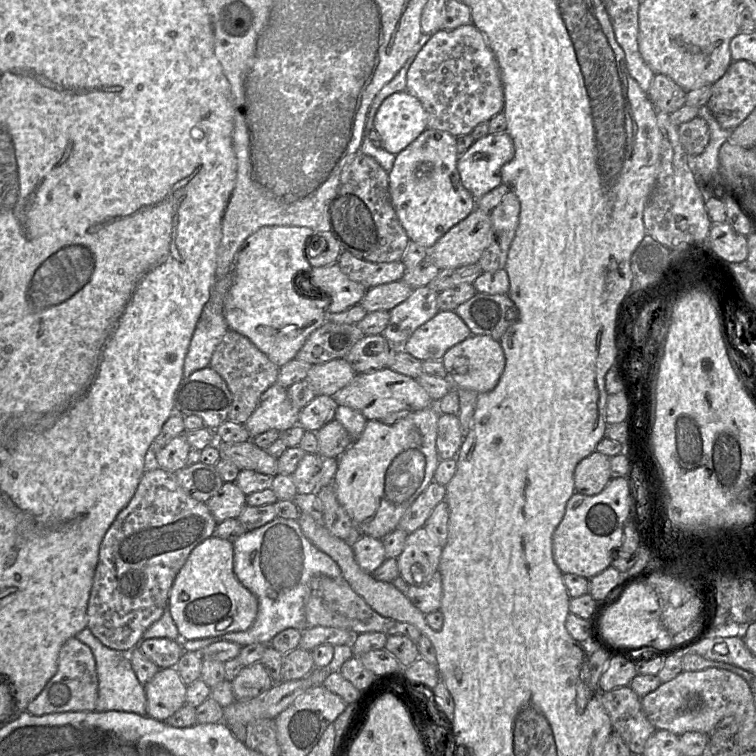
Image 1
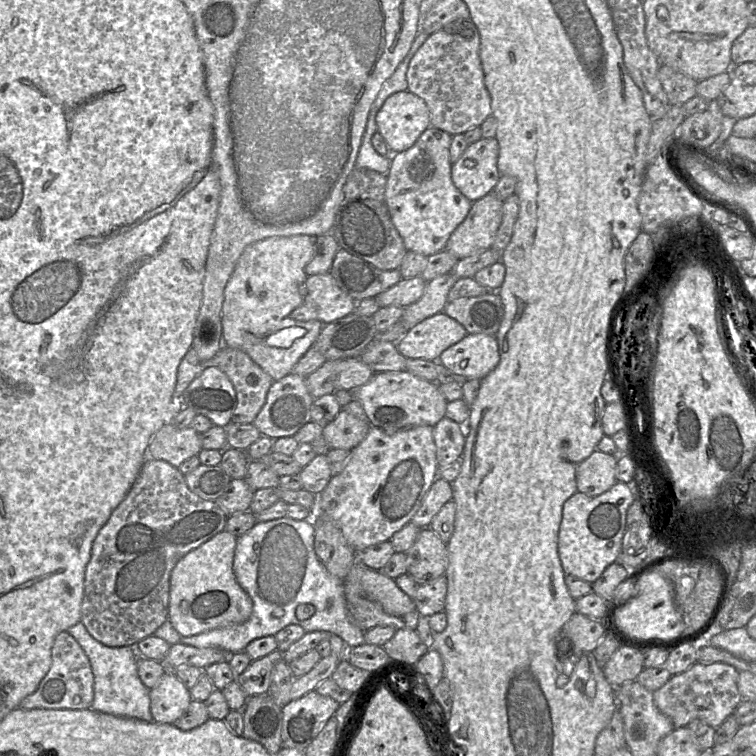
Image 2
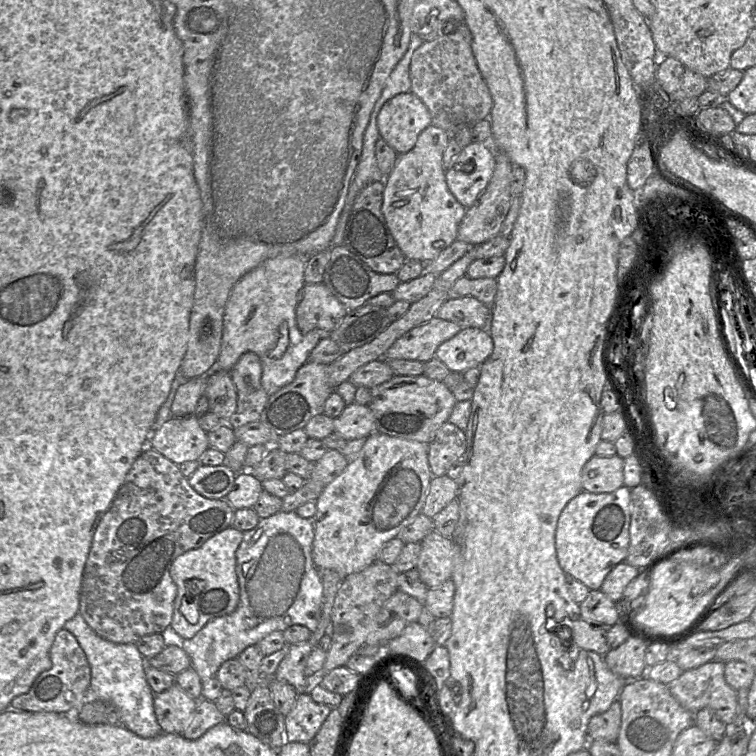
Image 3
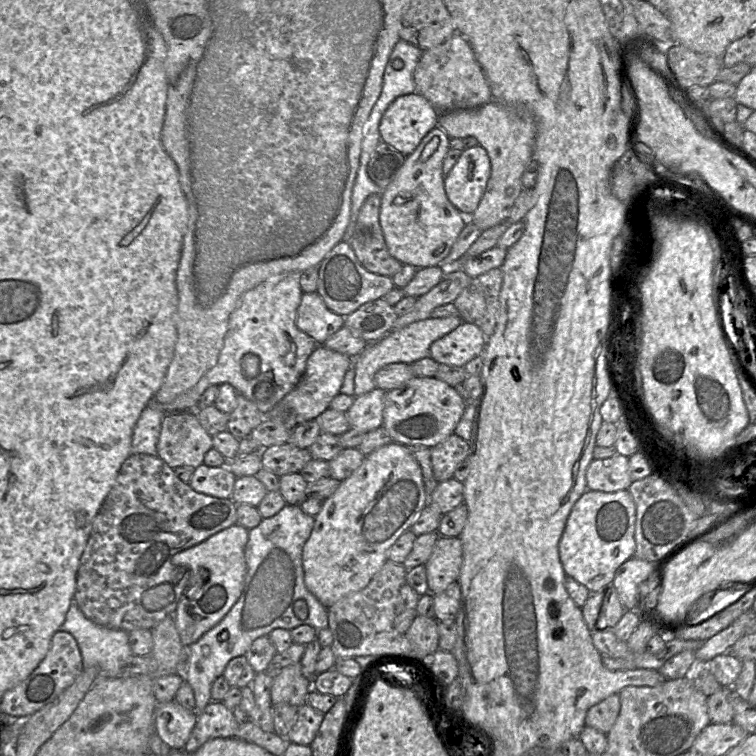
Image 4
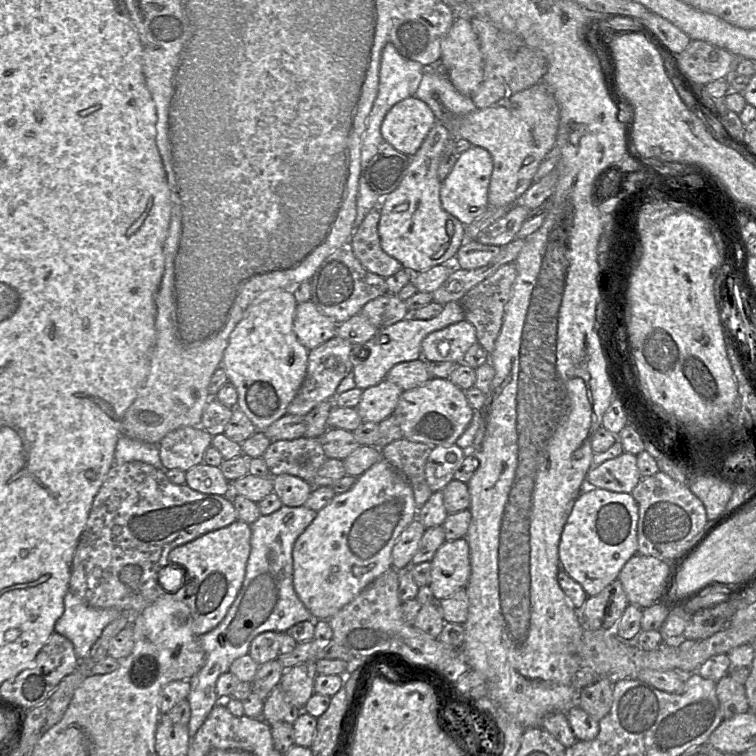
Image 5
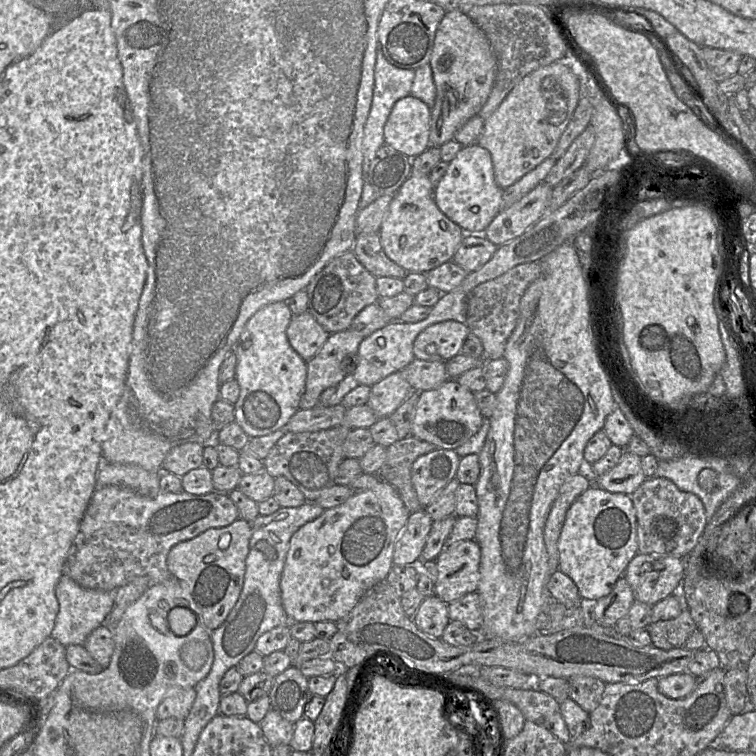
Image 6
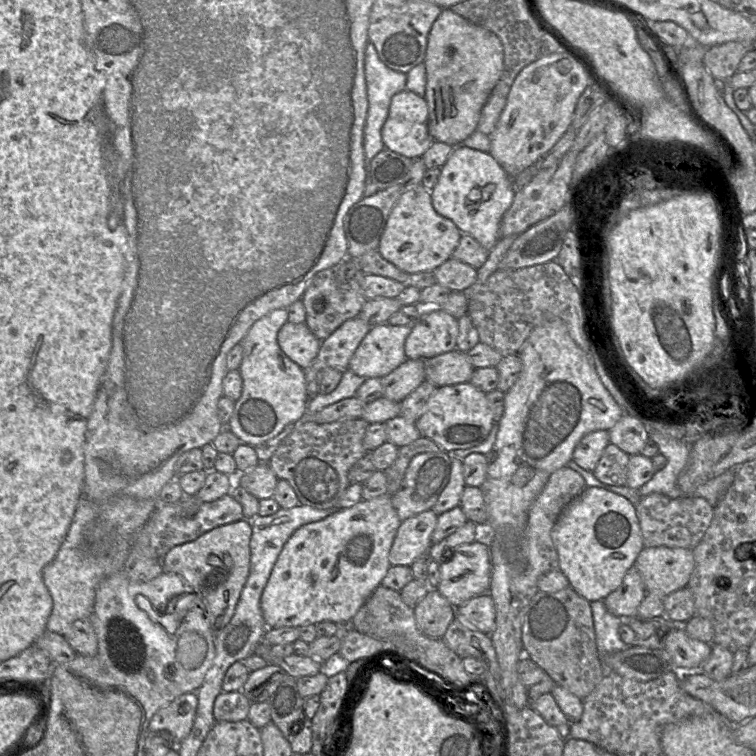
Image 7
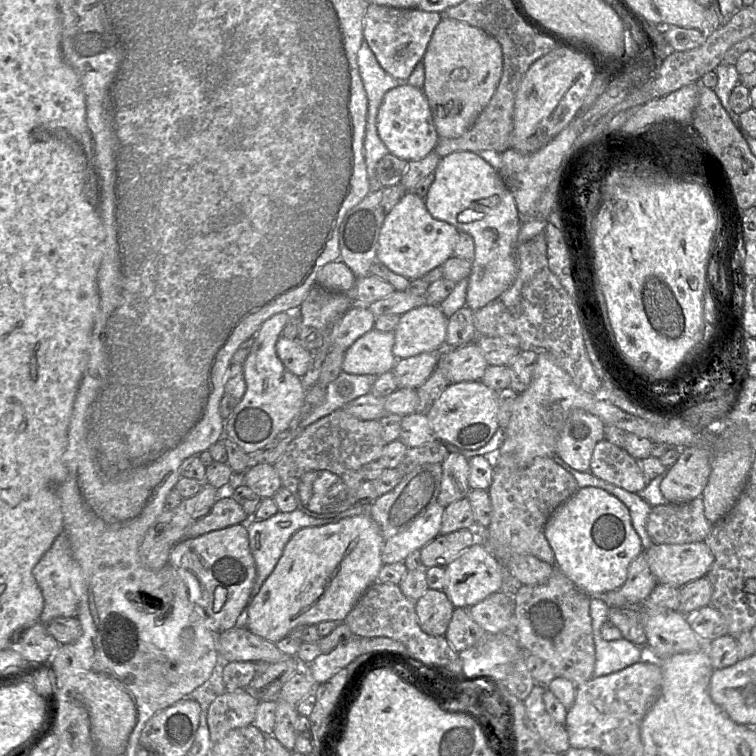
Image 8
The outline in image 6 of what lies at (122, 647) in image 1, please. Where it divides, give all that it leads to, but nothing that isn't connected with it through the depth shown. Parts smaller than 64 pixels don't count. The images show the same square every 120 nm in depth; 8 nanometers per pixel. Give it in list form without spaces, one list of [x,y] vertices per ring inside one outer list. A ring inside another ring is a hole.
[[[100,487],[95,489],[81,520],[68,555],[66,573],[81,587],[91,590],[117,590],[140,576],[148,578],[151,586],[159,584],[172,577],[167,567],[167,555],[171,547],[209,528],[228,526],[239,516],[239,510],[228,493],[212,491],[195,495],[182,490],[179,493],[160,492],[156,497],[149,498],[126,487]]]

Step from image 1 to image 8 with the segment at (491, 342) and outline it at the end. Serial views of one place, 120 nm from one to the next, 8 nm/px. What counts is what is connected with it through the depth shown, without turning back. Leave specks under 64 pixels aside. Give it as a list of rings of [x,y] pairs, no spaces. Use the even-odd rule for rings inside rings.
[[[424,303],[400,316],[394,330],[397,360],[446,348],[448,318],[436,304]]]

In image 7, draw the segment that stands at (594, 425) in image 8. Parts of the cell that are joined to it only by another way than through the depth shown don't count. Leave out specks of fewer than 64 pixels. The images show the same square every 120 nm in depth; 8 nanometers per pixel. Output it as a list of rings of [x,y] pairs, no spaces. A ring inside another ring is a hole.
[[[606,430],[588,433],[576,445],[572,460],[581,468],[593,472],[609,443],[609,433]]]

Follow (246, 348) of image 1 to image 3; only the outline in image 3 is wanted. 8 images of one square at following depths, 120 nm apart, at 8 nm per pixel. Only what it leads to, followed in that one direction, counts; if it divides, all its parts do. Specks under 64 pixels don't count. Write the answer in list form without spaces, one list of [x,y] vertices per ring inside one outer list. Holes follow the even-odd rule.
[[[243,353],[228,373],[235,385],[237,404],[227,424],[236,429],[260,419],[269,395],[261,385],[262,364],[257,354]]]

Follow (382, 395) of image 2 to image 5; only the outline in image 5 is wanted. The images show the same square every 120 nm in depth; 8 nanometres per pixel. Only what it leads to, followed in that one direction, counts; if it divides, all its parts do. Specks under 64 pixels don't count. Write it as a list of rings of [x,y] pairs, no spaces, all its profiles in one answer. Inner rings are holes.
[[[432,377],[420,386],[403,391],[392,414],[397,419],[402,438],[427,444],[433,449],[454,444],[469,425],[473,413],[462,389],[448,378]]]

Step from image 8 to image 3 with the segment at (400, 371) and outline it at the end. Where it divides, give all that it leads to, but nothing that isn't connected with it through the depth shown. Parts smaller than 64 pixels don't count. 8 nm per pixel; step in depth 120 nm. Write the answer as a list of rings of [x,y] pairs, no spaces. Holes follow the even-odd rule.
[[[355,402],[344,407],[341,414],[334,419],[334,433],[346,441],[367,438],[375,431],[375,417],[369,405]]]

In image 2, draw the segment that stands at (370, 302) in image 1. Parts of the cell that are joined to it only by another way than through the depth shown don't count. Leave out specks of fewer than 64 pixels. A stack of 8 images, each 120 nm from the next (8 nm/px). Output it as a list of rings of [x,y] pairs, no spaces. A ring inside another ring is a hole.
[[[420,275],[412,278],[402,278],[397,284],[374,298],[380,307],[398,306],[405,308],[421,298],[426,284],[427,281]]]

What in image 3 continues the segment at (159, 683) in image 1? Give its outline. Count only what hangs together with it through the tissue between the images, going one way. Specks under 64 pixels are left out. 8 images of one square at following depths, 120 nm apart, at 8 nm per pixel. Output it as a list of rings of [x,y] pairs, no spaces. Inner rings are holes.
[[[178,684],[154,695],[154,712],[163,733],[181,734],[188,727],[197,700],[191,698]]]

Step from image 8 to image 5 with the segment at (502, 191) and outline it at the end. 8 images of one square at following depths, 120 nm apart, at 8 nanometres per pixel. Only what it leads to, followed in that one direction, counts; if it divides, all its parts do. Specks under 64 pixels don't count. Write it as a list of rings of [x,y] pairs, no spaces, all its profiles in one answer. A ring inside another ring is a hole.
[[[472,146],[463,152],[449,173],[441,183],[440,200],[443,209],[457,218],[465,226],[470,225],[489,207],[488,189],[493,171],[493,158],[482,147]]]

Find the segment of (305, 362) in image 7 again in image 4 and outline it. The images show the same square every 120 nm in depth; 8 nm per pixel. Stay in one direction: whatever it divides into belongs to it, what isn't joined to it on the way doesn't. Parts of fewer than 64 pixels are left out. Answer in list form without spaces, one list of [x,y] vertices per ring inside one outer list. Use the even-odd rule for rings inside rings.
[[[316,291],[302,294],[295,324],[318,345],[323,345],[332,334],[343,327],[344,321],[345,317],[331,311]]]

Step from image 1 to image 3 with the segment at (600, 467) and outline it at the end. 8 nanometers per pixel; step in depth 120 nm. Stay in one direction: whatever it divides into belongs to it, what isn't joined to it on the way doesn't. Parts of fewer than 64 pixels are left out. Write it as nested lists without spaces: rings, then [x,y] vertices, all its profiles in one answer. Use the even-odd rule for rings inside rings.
[[[593,455],[581,470],[582,490],[611,493],[624,485],[624,459],[618,455]]]

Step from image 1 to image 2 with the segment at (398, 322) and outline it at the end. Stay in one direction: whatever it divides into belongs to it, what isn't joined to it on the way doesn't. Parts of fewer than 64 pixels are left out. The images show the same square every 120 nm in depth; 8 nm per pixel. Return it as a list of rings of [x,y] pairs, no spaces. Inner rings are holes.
[[[446,273],[428,281],[421,298],[403,309],[400,321],[406,330],[442,312],[448,303],[448,293],[457,280],[454,274]]]

